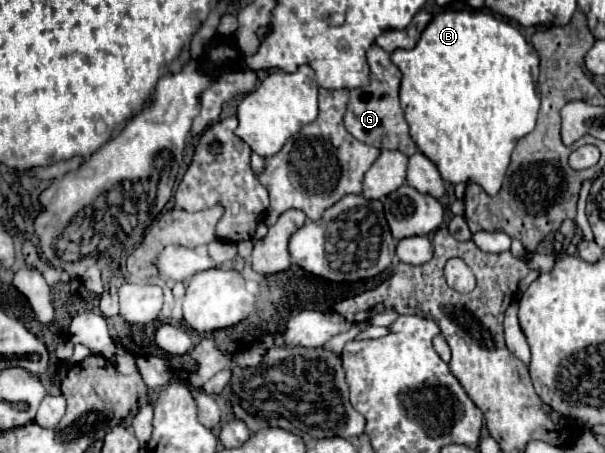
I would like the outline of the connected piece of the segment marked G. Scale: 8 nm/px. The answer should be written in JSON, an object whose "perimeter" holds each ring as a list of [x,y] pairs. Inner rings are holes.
{"perimeter":[[[378,45],[370,47],[368,65],[370,65],[370,85],[350,91],[350,101],[348,101],[348,111],[344,115],[344,125],[362,143],[374,145],[378,149],[398,149],[410,157],[418,151],[418,147],[408,135],[408,123],[404,119],[404,109],[400,105],[402,73],[392,63],[390,53],[386,53]]]}

